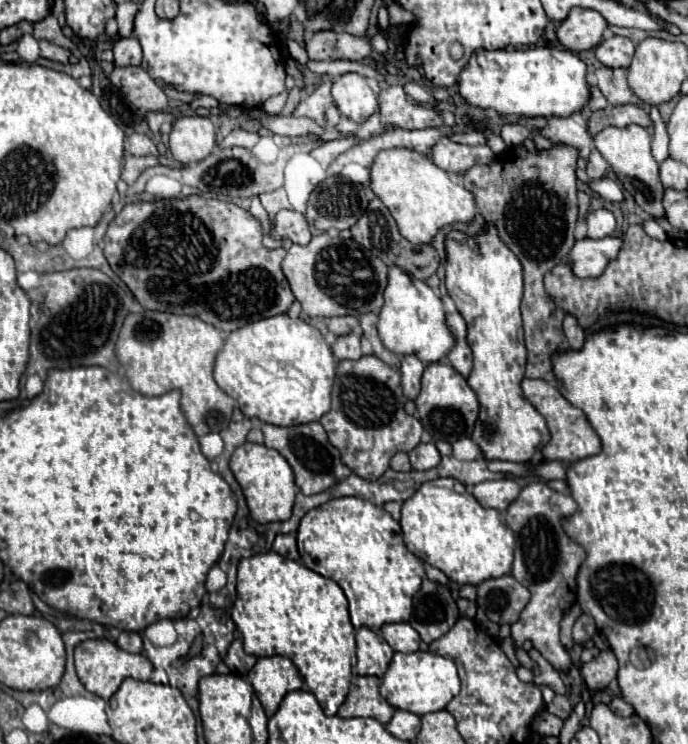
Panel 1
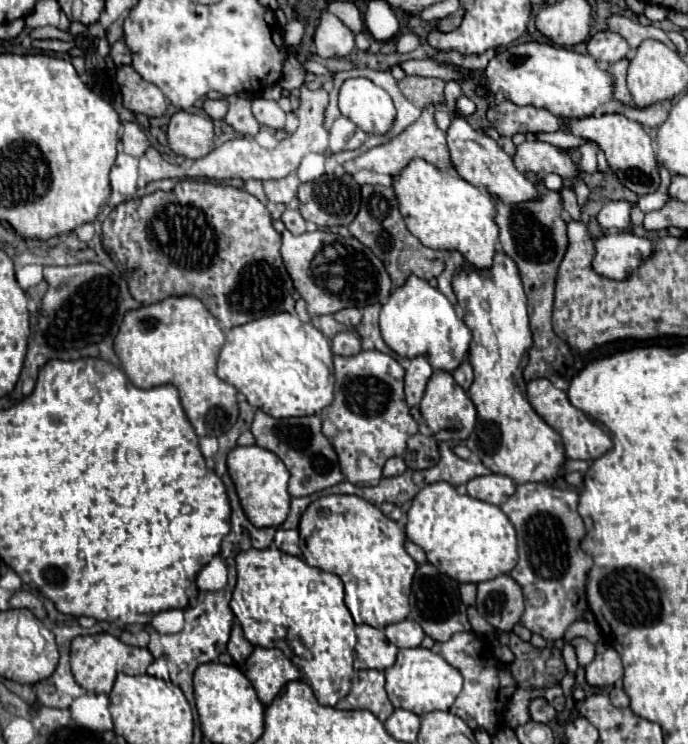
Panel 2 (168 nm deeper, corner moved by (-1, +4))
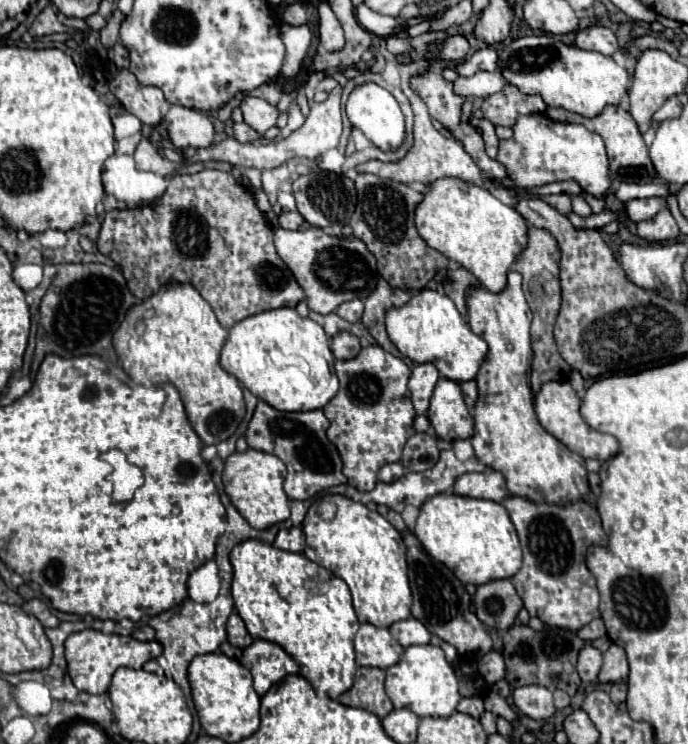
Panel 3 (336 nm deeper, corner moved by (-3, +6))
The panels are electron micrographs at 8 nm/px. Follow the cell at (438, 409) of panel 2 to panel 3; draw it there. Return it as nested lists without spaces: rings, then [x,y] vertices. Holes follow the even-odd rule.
[[[440,379],[430,399],[428,419],[438,437],[444,441],[470,439],[474,433],[474,419],[464,403],[460,385],[450,379]]]

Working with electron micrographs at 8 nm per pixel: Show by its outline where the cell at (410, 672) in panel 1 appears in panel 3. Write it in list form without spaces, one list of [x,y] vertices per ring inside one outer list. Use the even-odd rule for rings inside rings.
[[[412,645],[404,651],[402,659],[386,669],[386,695],[394,703],[396,709],[410,709],[418,717],[450,717],[456,711],[458,701],[462,699],[458,693],[458,679],[448,665],[444,651],[434,645]]]

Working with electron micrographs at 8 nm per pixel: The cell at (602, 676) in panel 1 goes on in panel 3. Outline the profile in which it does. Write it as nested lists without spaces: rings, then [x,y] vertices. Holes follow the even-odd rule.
[[[610,645],[610,649],[604,653],[604,665],[598,675],[602,683],[616,683],[616,681],[626,681],[628,679],[628,661],[626,653],[618,645]]]

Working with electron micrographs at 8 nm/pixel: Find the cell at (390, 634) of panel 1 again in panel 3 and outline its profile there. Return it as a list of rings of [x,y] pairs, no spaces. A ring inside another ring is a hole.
[[[414,617],[390,625],[390,633],[402,647],[426,645],[430,641],[430,631]]]

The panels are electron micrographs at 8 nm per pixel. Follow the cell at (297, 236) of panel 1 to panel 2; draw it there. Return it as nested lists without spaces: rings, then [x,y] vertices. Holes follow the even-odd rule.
[[[286,209],[286,211],[282,213],[282,223],[286,225],[286,229],[288,229],[292,235],[302,235],[302,233],[306,233],[306,221],[304,221],[304,217],[300,215],[300,211]]]

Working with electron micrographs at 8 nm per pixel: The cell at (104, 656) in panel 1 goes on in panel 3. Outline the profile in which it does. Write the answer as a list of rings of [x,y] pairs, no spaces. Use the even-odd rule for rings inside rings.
[[[84,629],[80,633],[72,633],[66,639],[64,645],[66,661],[68,661],[68,673],[74,685],[80,691],[86,693],[106,693],[112,681],[112,675],[118,667],[130,667],[130,669],[140,669],[146,661],[156,659],[162,655],[162,645],[158,641],[152,643],[142,643],[134,637],[122,637],[122,635],[104,635],[102,631],[96,629]]]

